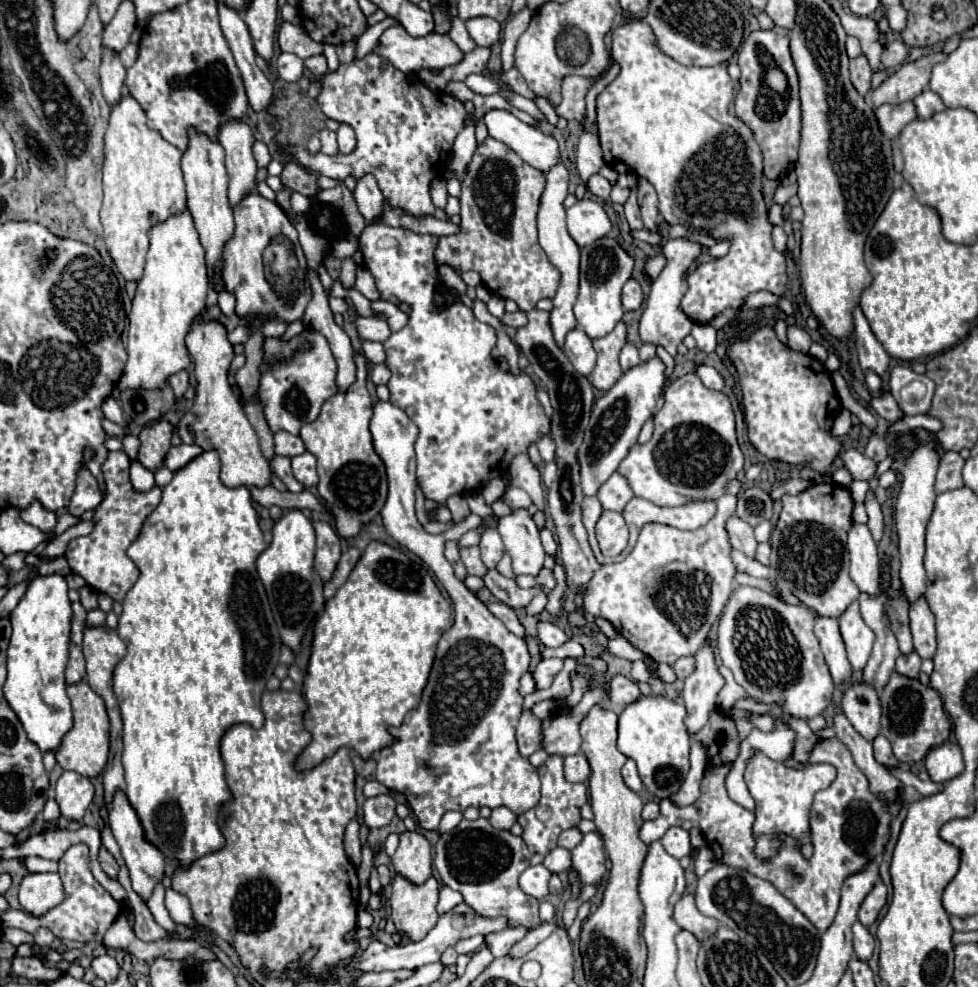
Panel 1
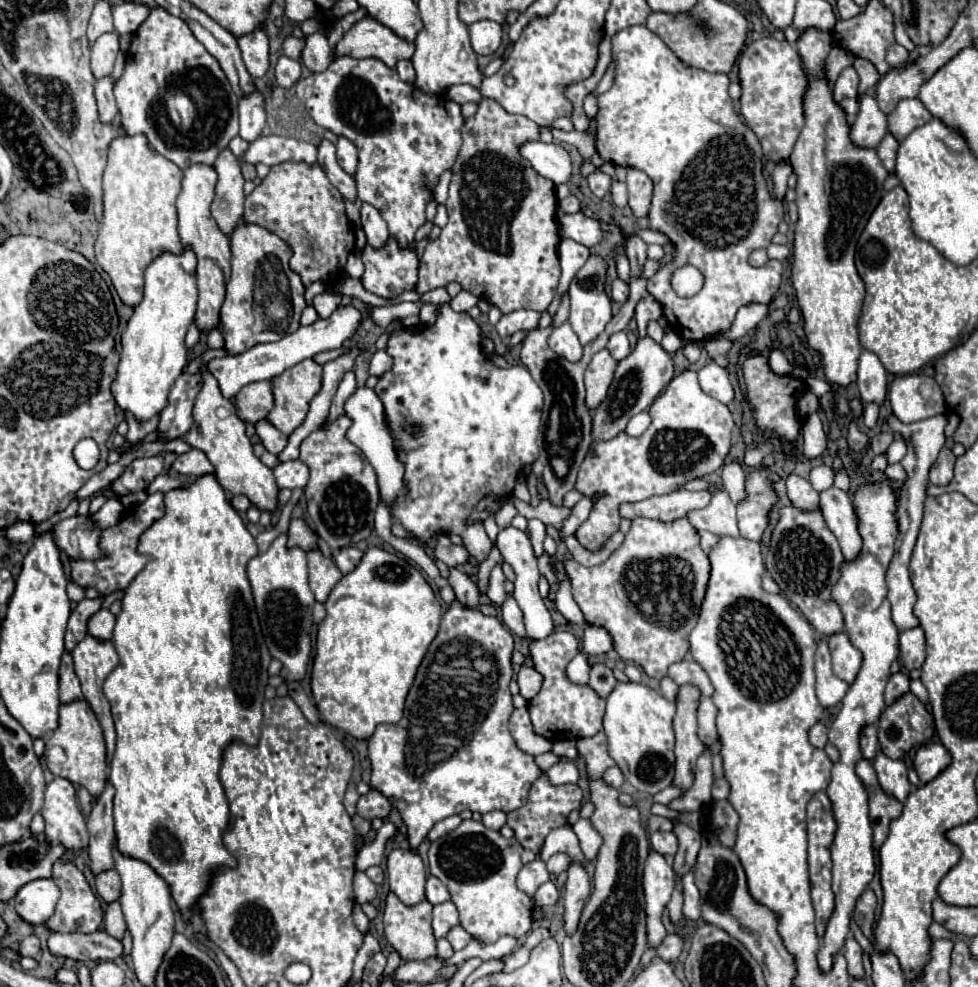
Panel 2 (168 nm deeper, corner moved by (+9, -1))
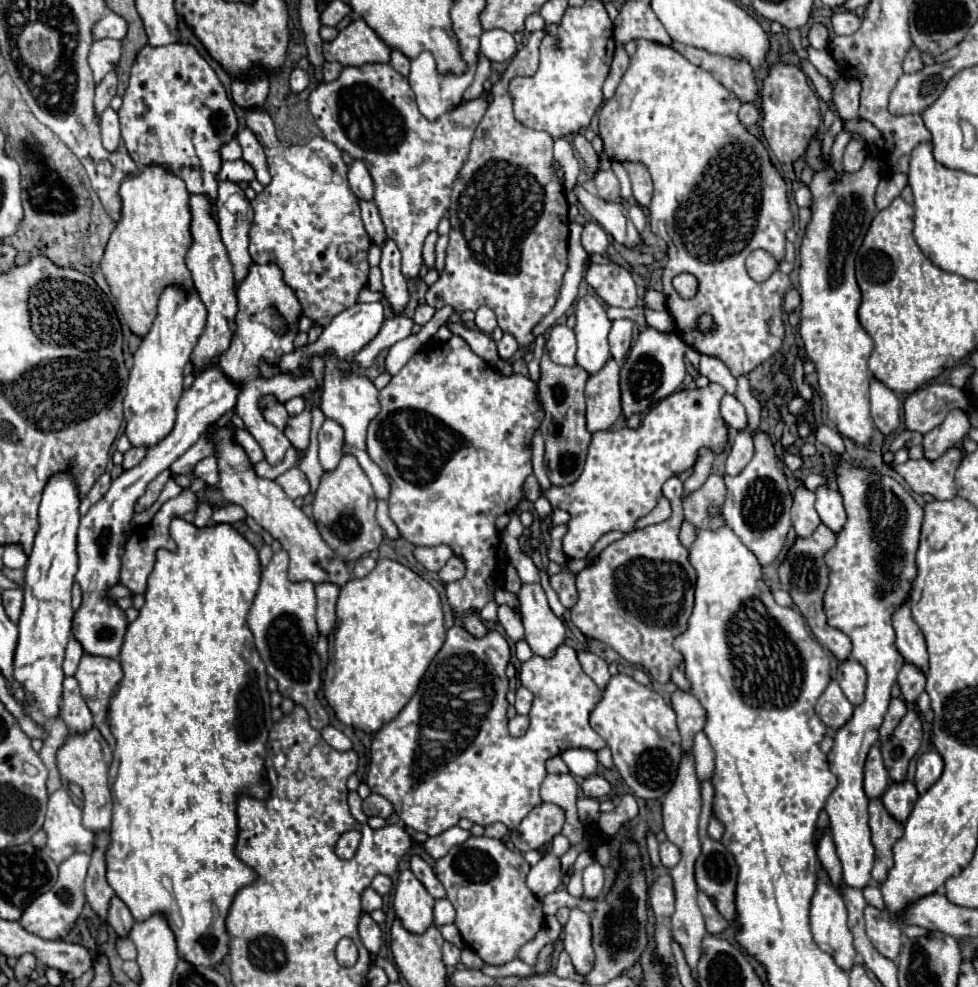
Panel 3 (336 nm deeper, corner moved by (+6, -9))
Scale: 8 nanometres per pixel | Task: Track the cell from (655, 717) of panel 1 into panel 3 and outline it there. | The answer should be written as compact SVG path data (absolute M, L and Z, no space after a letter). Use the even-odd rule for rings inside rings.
M627 674L613 676L603 700L591 712L591 726L611 748L615 768L637 798L659 800L669 792L683 750L675 712L657 692L637 684Z

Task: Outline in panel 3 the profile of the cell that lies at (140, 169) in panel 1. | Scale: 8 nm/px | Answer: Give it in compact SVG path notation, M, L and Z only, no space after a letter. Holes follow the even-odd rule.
M147 164L119 186L121 220L109 236L101 272L111 294L121 306L123 318L137 336L145 336L157 314L157 298L167 284L193 286L191 272L185 266L185 254L191 246L191 212L185 182L159 164Z

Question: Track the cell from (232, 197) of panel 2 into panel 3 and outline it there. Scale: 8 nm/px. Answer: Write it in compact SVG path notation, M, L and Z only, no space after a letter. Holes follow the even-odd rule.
M221 180L215 208L217 208L221 240L227 248L235 280L241 282L241 278L245 278L245 274L247 274L249 262L253 262L247 252L249 228L253 222L251 204L249 204L245 192L235 182Z

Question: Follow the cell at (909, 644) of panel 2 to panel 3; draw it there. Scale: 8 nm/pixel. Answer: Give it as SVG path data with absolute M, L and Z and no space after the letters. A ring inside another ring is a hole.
M907 662L899 676L897 676L897 682L901 686L901 694L903 694L903 700L907 704L913 704L917 700L917 696L923 692L925 688L925 674L911 662Z

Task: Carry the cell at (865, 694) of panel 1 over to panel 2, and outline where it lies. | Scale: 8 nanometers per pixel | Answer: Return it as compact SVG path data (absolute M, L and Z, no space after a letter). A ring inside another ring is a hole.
M866 726L860 734L860 748L862 756L866 760L874 760L874 754L878 754L878 736L876 736L876 726Z

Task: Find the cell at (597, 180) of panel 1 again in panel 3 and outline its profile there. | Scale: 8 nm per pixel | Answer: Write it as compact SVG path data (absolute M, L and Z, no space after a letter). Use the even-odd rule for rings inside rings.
M611 170L597 172L595 184L597 184L597 192L603 200L619 200L619 180Z

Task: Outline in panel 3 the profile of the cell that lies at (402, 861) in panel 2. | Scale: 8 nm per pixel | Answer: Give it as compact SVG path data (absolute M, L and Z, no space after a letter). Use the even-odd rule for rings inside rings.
M411 870L399 872L393 908L409 932L421 934L433 924L433 904L435 900Z

